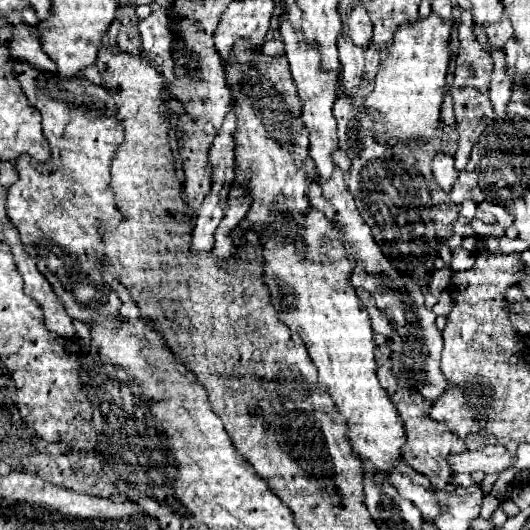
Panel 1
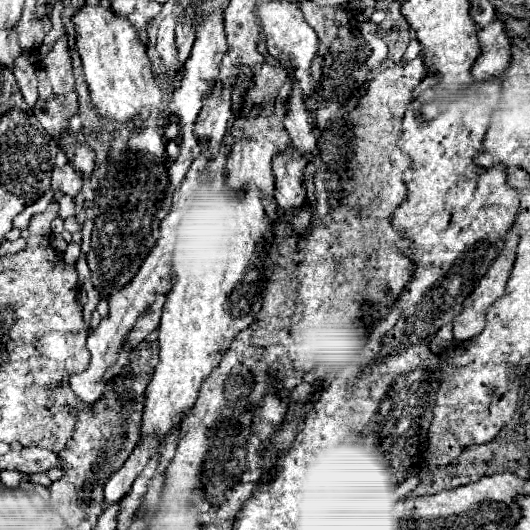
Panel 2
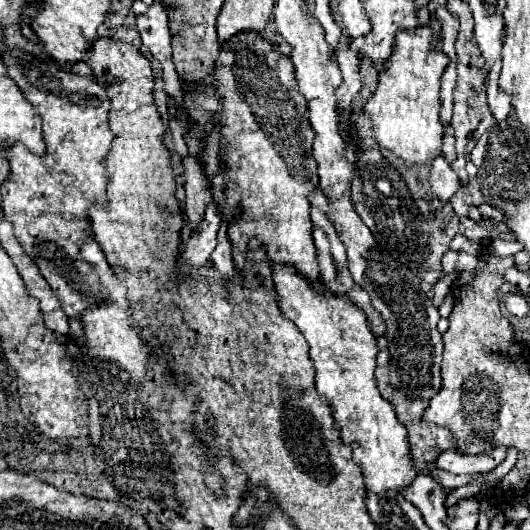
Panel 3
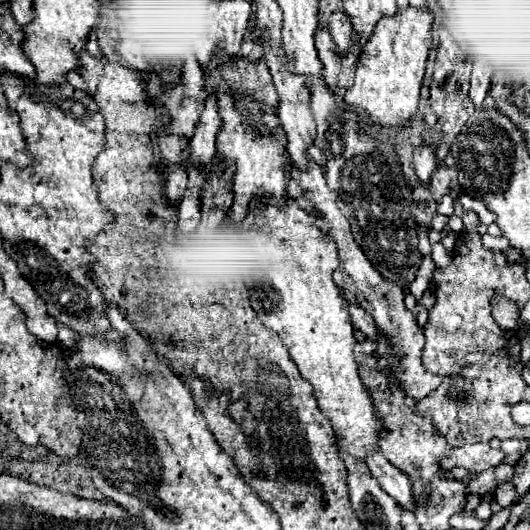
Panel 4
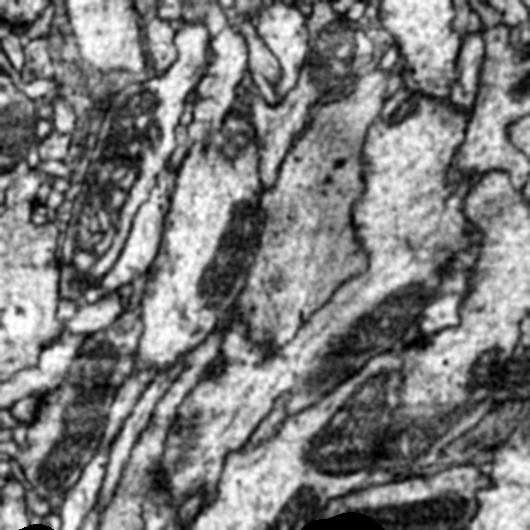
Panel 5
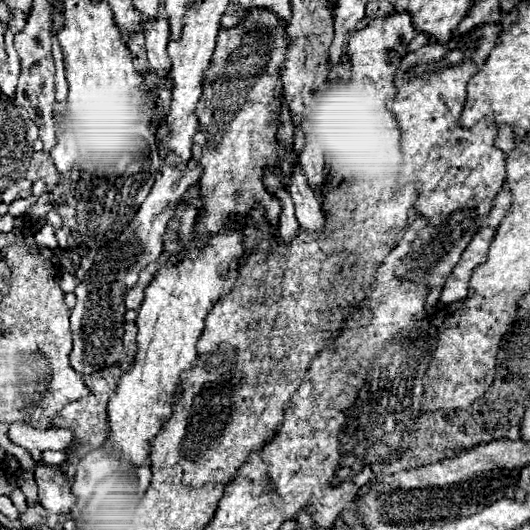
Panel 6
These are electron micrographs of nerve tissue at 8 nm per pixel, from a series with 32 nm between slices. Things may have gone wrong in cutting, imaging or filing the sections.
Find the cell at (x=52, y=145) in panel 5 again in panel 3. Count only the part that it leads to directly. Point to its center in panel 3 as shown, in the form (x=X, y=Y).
(x=468, y=194)

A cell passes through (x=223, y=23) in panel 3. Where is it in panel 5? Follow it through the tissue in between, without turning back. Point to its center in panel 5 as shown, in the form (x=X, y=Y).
(x=283, y=29)

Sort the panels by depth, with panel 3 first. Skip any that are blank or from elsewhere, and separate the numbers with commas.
3, 6, 1, 4, 2, 5

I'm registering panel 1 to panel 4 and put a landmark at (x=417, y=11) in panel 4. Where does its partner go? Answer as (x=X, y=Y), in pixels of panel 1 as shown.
(x=439, y=13)

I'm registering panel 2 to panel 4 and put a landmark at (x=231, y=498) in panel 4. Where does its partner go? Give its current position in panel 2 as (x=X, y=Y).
(x=281, y=498)

